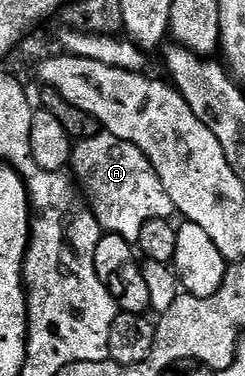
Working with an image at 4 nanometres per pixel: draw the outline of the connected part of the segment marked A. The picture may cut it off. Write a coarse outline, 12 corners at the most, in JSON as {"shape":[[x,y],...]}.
{"shape":[[102,131],[71,173],[106,234],[174,216],[139,147]]}

